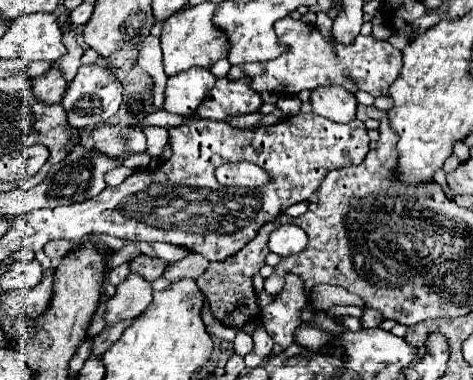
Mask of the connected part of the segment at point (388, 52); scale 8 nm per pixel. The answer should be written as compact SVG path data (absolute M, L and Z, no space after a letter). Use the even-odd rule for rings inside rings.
M291 16L277 20L275 32L279 36L279 42L287 46L287 52L275 60L233 66L227 74L229 80L239 80L243 76L249 76L253 78L251 86L257 92L275 92L275 94L299 94L301 90L315 90L325 84L343 86L355 92L357 86L377 98L387 94L389 84L401 72L401 52L395 50L389 42L375 40L373 36L357 36L355 42L348 46L336 43L333 50L315 26L309 26L303 20L295 20ZM345 76L351 76L351 80Z

